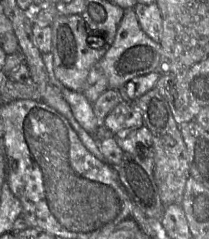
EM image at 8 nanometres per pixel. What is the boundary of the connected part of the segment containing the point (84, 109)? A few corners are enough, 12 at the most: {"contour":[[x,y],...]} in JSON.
{"contour":[[42,54],[49,84],[59,89],[77,122],[96,137],[98,120],[83,92],[54,76],[53,55]]}

